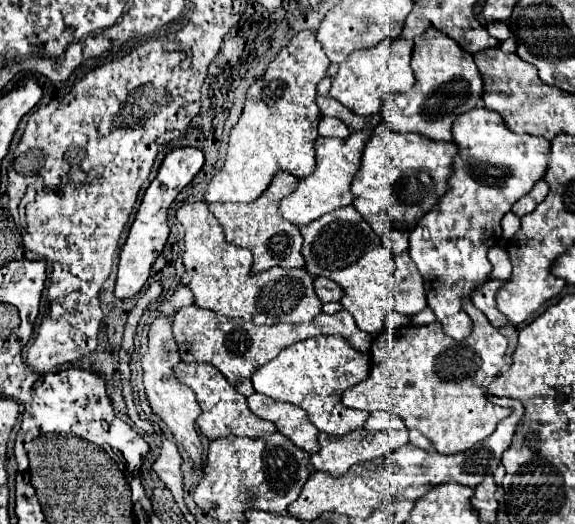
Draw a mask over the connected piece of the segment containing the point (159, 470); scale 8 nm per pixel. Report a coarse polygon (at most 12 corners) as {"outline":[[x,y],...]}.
{"outline":[[163,441],[153,469],[163,483],[175,483],[183,459],[173,441]]}

